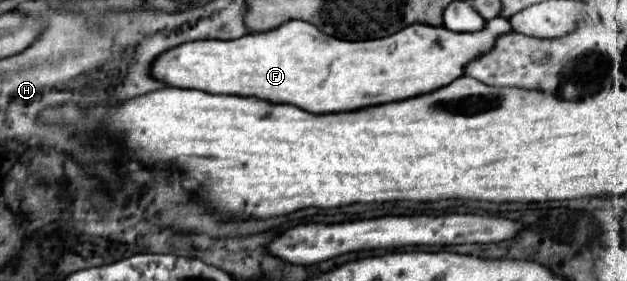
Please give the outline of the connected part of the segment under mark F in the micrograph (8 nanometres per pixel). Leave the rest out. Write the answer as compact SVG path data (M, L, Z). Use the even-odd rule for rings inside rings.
M492 18L488 20L486 28L480 32L450 32L444 26L430 28L426 24L414 24L404 28L392 36L378 38L378 40L362 40L362 42L342 42L338 38L330 38L312 24L302 20L290 20L280 28L270 32L252 32L244 34L236 40L198 40L174 46L162 56L158 56L152 66L150 74L158 82L176 88L196 88L208 94L232 94L232 96L246 96L258 98L270 104L294 104L306 112L342 112L342 108L366 108L366 104L386 104L390 100L404 100L410 96L418 96L422 92L438 90L458 76L464 74L464 66L494 44L492 40L498 34L510 32L508 18Z

